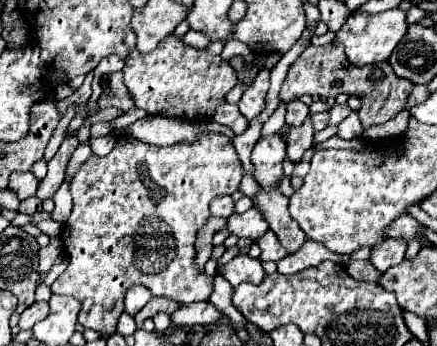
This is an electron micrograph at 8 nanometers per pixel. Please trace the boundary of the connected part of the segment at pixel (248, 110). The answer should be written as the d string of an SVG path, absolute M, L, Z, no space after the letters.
M262 69L262 71L258 73L256 81L244 91L242 99L238 101L238 109L240 109L240 113L242 113L248 121L254 119L256 115L260 115L260 113L264 111L264 107L266 107L266 93L268 93L268 87L270 87L268 77L270 77L270 71Z

